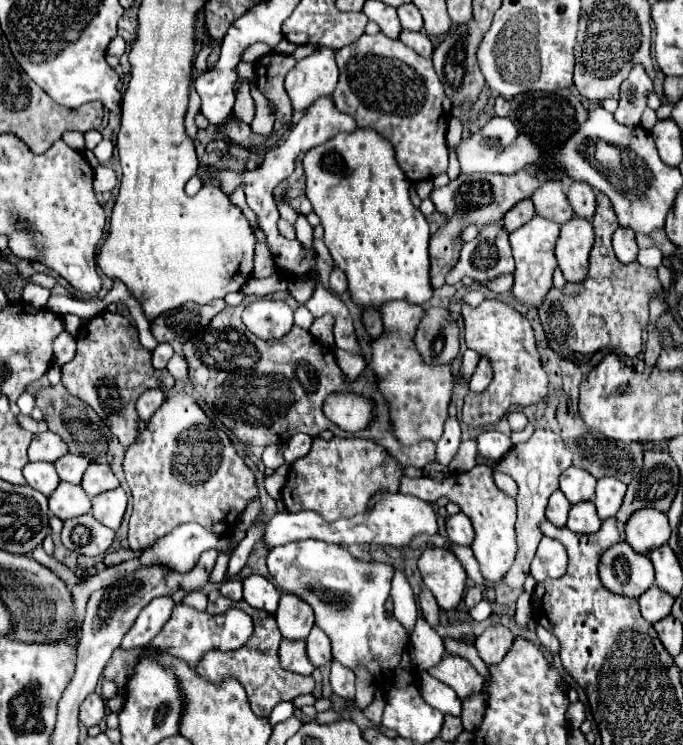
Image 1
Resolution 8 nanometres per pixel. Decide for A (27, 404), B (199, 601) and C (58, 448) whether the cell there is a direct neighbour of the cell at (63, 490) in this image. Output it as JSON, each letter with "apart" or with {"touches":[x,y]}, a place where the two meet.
{"A":"apart","B":"apart","C":"apart"}

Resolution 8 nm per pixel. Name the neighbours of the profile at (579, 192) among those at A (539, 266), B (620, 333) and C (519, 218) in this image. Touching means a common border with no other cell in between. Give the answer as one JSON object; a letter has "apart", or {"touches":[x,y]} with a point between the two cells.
{"A":"apart","B":{"touches":[595,205]},"C":"apart"}

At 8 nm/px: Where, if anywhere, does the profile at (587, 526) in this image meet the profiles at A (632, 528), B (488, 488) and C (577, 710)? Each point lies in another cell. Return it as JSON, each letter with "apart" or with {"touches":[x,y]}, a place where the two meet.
{"A":"apart","B":"apart","C":"apart"}

